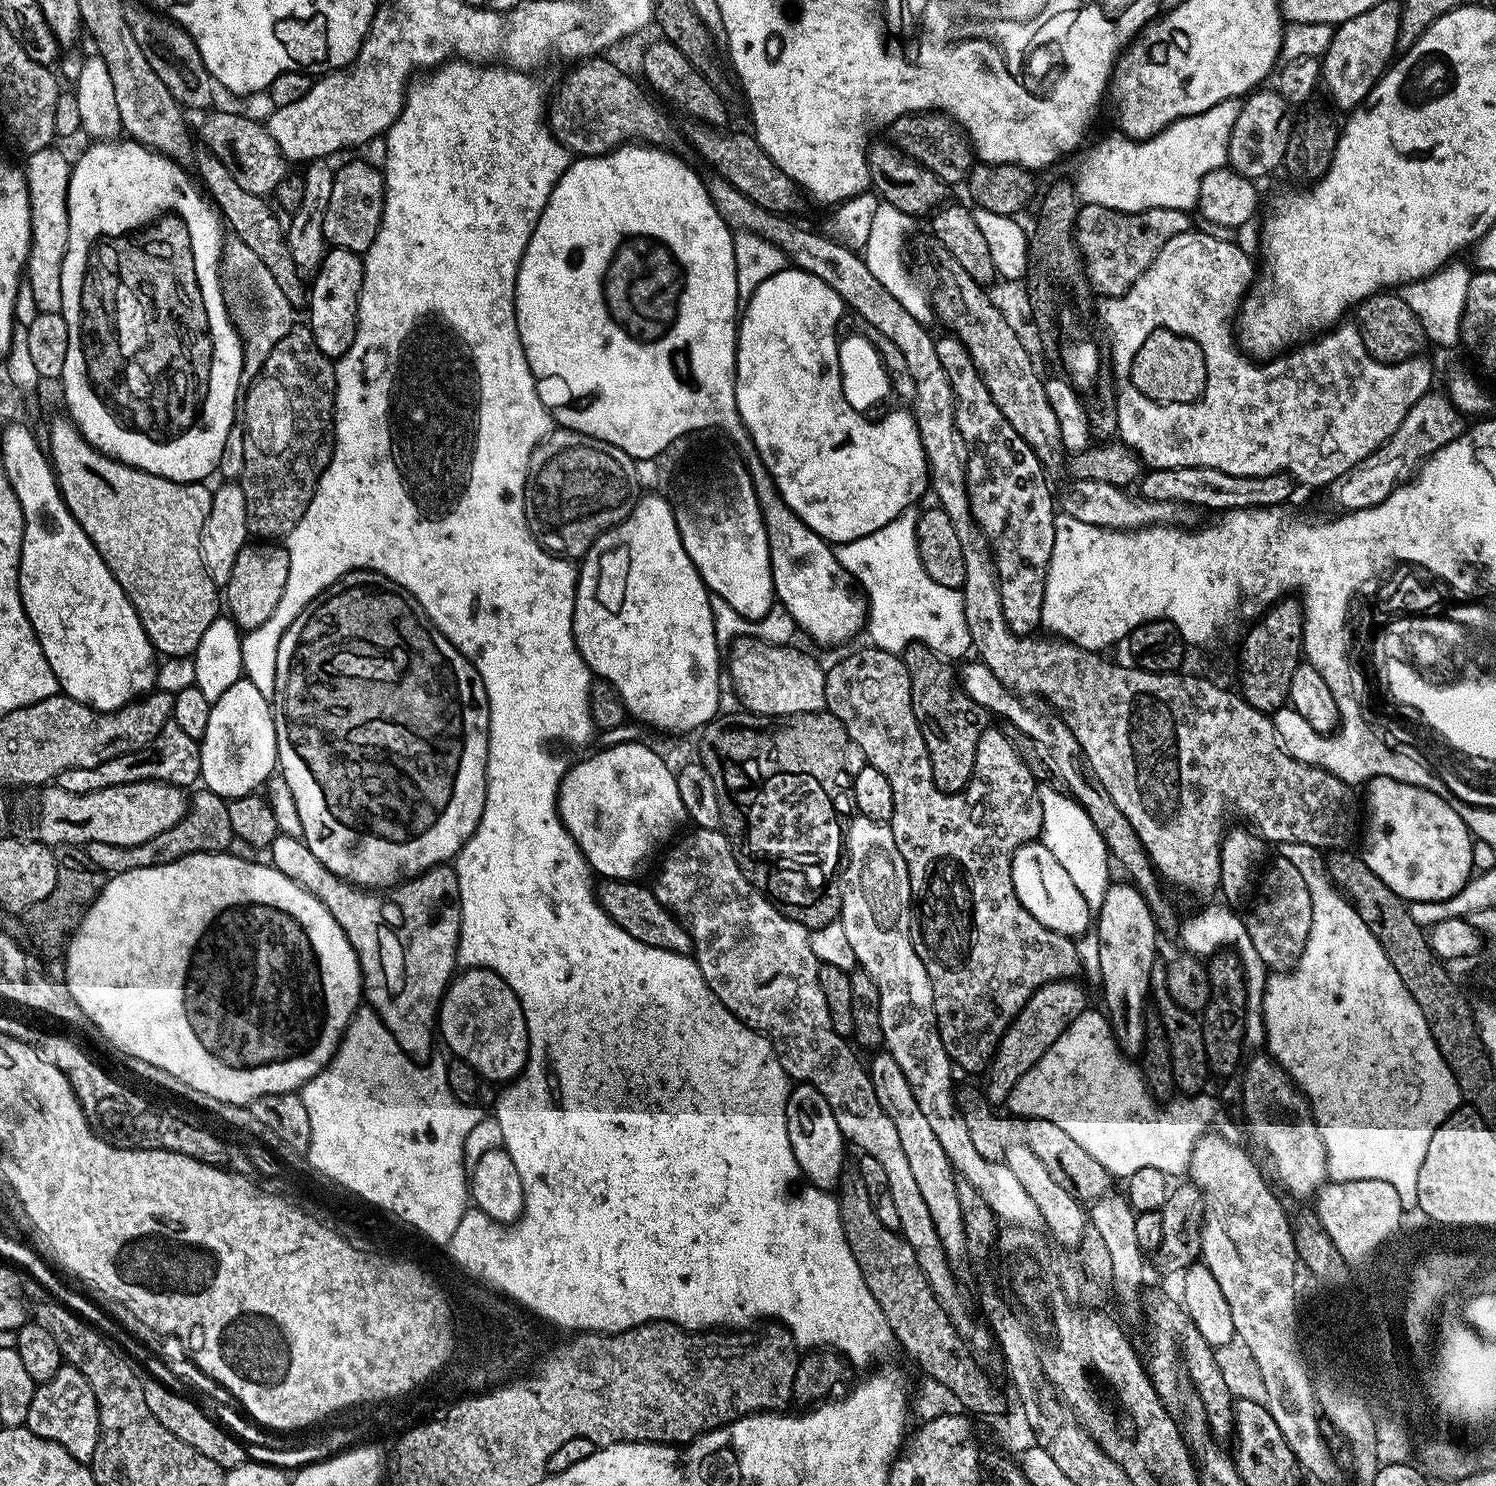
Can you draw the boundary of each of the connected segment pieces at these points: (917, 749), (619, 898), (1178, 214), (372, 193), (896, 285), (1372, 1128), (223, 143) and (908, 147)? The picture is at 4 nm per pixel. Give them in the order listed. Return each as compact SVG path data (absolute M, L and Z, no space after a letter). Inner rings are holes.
M875 646L860 648L857 652L849 654L845 660L840 660L824 674L824 689L826 698L824 707L832 713L838 722L848 731L848 739L853 744L862 748L868 763L874 766L874 770L882 770L886 774L886 782L890 782L890 790L894 790L894 814L890 821L890 827L894 834L894 842L898 842L898 850L906 862L906 870L910 874L910 890L912 891L912 941L914 950L918 950L918 958L922 958L922 966L926 966L926 974L932 983L932 997L934 997L934 1010L936 1011L936 1025L942 1038L942 1046L948 1051L948 1059L953 1065L965 1068L968 1072L980 1072L989 1067L990 1061L996 1055L996 1047L1000 1045L1000 1039L1004 1037L1004 1031L1011 1024L1013 1018L1026 1006L1026 1002L1033 996L1037 988L1050 983L1052 980L1067 980L1075 977L1076 971L1081 971L1080 954L1078 944L1073 937L1064 936L1054 930L1046 929L1042 923L1031 916L1030 911L1022 906L1018 894L1014 890L1014 882L1011 881L1011 860L1016 848L1035 841L1041 835L1044 823L1042 822L1042 802L1040 801L1040 788L1038 782L1030 774L1030 770L1018 758L1014 746L1004 737L999 727L989 726L985 728L982 738L978 742L976 761L974 762L974 774L970 782L962 792L939 792L934 786L932 767L930 766L930 754L926 750L924 735L920 729L918 718L914 714L912 705L912 687L910 686L910 674L906 670L903 659L895 652L887 652Z
M604 880L598 888L598 899L604 912L615 924L622 926L630 938L642 942L646 946L654 946L658 950L676 952L686 956L692 952L692 939L681 924L680 919L653 894L651 887L640 885L636 880Z
M1080 204L1076 215L1076 249L1080 251L1082 271L1097 297L1121 296L1142 278L1142 274L1158 258L1158 250L1178 234L1193 227L1185 210L1153 206L1141 212L1110 210L1105 204Z
M352 160L341 168L335 169L334 191L330 194L330 206L326 206L326 214L322 222L325 241L331 247L345 248L357 254L363 254L374 242L380 229L380 219L384 216L384 173L379 167L367 164L364 160Z
M880 202L876 208L872 230L862 255L870 269L870 274L874 275L874 278L905 307L907 312L913 315L921 325L928 328L936 320L929 293L922 284L920 286L914 280L904 260L906 230L910 229L912 224L914 224L913 217L902 213L897 207Z
M1281 844L1278 852L1290 862L1294 862L1294 867L1302 873L1302 879L1306 881L1306 890L1310 890L1312 917L1310 918L1310 934L1306 938L1306 946L1298 962L1287 972L1272 972L1265 982L1262 1013L1265 1022L1267 1055L1279 1064L1281 1070L1308 1098L1312 1116L1318 1126L1318 1134L1322 1134L1322 1146L1326 1146L1328 1180L1338 1183L1353 1182L1355 1179L1378 1179L1390 1182L1398 1190L1402 1208L1404 1210L1415 1209L1418 1202L1418 1170L1422 1170L1422 1158L1426 1158L1426 1149L1430 1147L1430 1138L1434 1138L1434 1130L1438 1130L1438 1126L1446 1122L1451 1112L1461 1107L1460 1087L1450 1066L1446 1066L1430 1034L1430 1026L1426 1026L1426 1018L1422 1018L1422 1010L1418 1010L1418 1002L1410 998L1410 990L1402 986L1402 978L1398 978L1398 970L1394 970L1390 958L1386 958L1386 950L1382 950L1378 938L1370 934L1366 922L1358 918L1358 914L1352 909L1347 898L1342 896L1335 884L1328 879L1325 853L1314 846L1300 844Z
M212 110L207 113L208 116L200 124L200 136L204 139L203 147L207 151L215 154L234 174L238 186L242 190L250 190L250 194L258 194L265 198L271 197L276 191L278 182L289 175L290 164L285 160L280 147L270 138L267 127L256 120L251 120L248 116L239 116L236 112L216 112Z
M934 111L914 112L899 116L890 125L891 143L899 152L918 162L930 174L934 174L942 183L955 186L963 181L972 170L974 153L960 127L955 120Z

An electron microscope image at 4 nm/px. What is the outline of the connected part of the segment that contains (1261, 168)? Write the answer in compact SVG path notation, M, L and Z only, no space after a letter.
M1264 86L1243 97L1238 119L1232 123L1230 138L1226 142L1226 164L1232 171L1256 182L1259 176L1268 176L1284 162L1286 146L1294 123L1290 106L1271 87Z

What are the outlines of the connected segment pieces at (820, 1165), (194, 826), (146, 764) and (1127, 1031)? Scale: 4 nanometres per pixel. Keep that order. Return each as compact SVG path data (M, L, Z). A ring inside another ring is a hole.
M797 1083L788 1094L786 1126L800 1175L815 1188L835 1189L846 1171L846 1141L838 1130L838 1122L834 1122L834 1110L830 1110L830 1102L826 1102L826 1098L822 1098L822 1094L814 1086Z
M200 790L197 796L191 797L188 813L182 818L182 822L158 834L158 838L150 838L150 842L142 842L133 848L119 848L102 842L94 842L87 845L86 851L90 862L95 862L106 874L115 874L135 868L169 864L195 852L227 852L232 838L228 801L213 792Z
M170 722L142 750L122 754L113 760L102 762L93 768L71 768L58 778L58 787L70 794L90 794L110 786L122 786L130 782L161 780L163 784L189 786L200 780L200 746L179 726Z
M1112 882L1108 885L1106 898L1095 917L1094 931L1100 938L1098 975L1104 987L1104 1008L1112 1023L1111 1035L1125 1057L1139 1057L1144 1050L1144 1010L1150 1000L1148 983L1152 968L1158 962L1156 919L1134 884Z

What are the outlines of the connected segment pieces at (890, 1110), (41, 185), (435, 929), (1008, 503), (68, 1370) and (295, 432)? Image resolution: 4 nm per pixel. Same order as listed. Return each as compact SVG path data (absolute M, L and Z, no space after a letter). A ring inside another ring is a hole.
M887 1050L875 1053L872 1064L867 1065L868 1076L874 1086L874 1094L878 1094L878 1102L882 1110L886 1110L886 1118L894 1122L898 1130L898 1142L902 1142L902 1150L910 1162L910 1171L914 1173L914 1183L917 1184L922 1198L926 1201L926 1210L930 1210L930 1218L934 1218L934 1226L938 1230L938 1238L944 1249L948 1251L949 1261L967 1253L964 1230L964 1211L958 1198L958 1177L952 1167L950 1158L946 1158L946 1150L938 1143L934 1129L926 1122L926 1117L918 1107L918 1098L914 1098L914 1090L910 1090L910 1082L906 1082L906 1074L902 1074L902 1066L894 1062ZM877 1055L877 1056L876 1056Z
M59 147L43 148L27 157L28 165L23 165L22 171L28 183L30 198L30 230L32 241L28 251L26 265L26 282L34 294L34 301L40 313L58 313L62 306L62 262L66 258L66 242L70 238L70 222L68 221L68 187L72 164L58 150Z
M283 834L276 836L270 846L271 852L270 863L273 868L286 874L286 878L298 882L302 890L314 894L314 898L318 898L318 902L322 902L322 906L334 914L334 922L342 926L360 963L362 996L367 1007L379 1014L390 1034L394 1034L398 1046L408 1055L409 1061L424 1062L420 1060L431 1054L432 1036L434 1040L438 1032L440 1001L444 999L444 992L452 983L458 968L456 951L460 941L460 887L455 867L435 864L419 876L397 883L391 889L391 900L387 891L361 888L334 874L334 870L326 870L326 866L318 862L318 857L301 838Z
M944 334L936 340L938 359L942 362L942 370L946 370L946 378L950 378L950 386L954 392L954 418L958 430L968 448L968 497L974 523L984 532L988 545L992 548L992 559L996 561L996 581L1000 587L1002 614L1017 636L1035 633L1041 627L1046 616L1046 578L1050 554L1054 550L1054 522L1057 509L1052 509L1052 492L1043 466L1038 462L1034 450L1026 446L1026 442L1002 418L1002 410L994 406L994 398L990 398L990 390L982 382L974 362L968 357L964 343L957 336Z
M67 1362L61 1363L58 1374L37 1387L34 1402L30 1402L26 1426L35 1436L65 1448L80 1464L91 1463L100 1438L100 1423L96 1395L80 1368Z
M307 323L292 327L270 350L266 366L242 396L242 424L244 420L244 469L238 483L246 494L246 518L248 530L253 537L272 542L278 537L287 537L290 530L306 514L306 506L316 493L318 482L332 461L334 437L336 435L336 365L314 342L314 334Z

